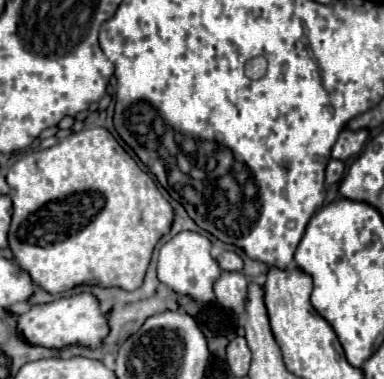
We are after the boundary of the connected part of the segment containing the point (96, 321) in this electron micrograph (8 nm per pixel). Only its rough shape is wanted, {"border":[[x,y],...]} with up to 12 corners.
{"border":[[90,293],[32,305],[16,331],[30,345],[98,347],[106,317]]}

